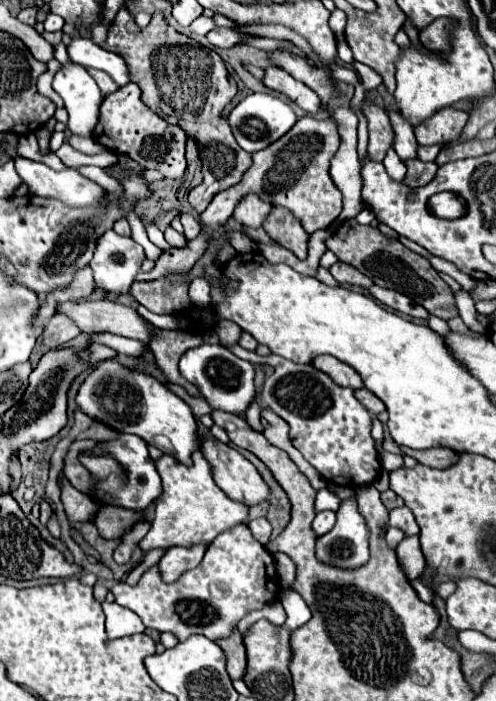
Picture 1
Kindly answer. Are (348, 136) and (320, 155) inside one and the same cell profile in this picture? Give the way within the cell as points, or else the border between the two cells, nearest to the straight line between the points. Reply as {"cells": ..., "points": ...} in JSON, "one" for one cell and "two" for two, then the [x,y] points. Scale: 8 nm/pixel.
{"cells":"two","points":[[337,128],[337,132],[339,133],[340,138],[339,149]]}

